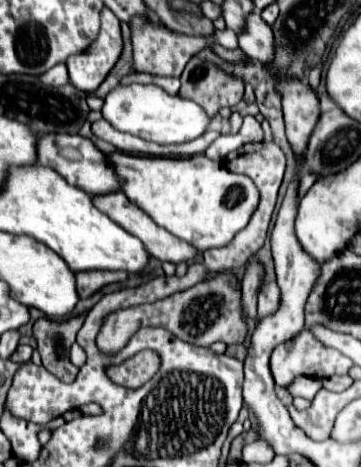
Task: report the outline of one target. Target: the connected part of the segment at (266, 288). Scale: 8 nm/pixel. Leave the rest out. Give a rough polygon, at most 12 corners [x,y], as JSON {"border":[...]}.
{"border":[[266,283],[258,293],[258,317],[278,307],[278,285]]}

